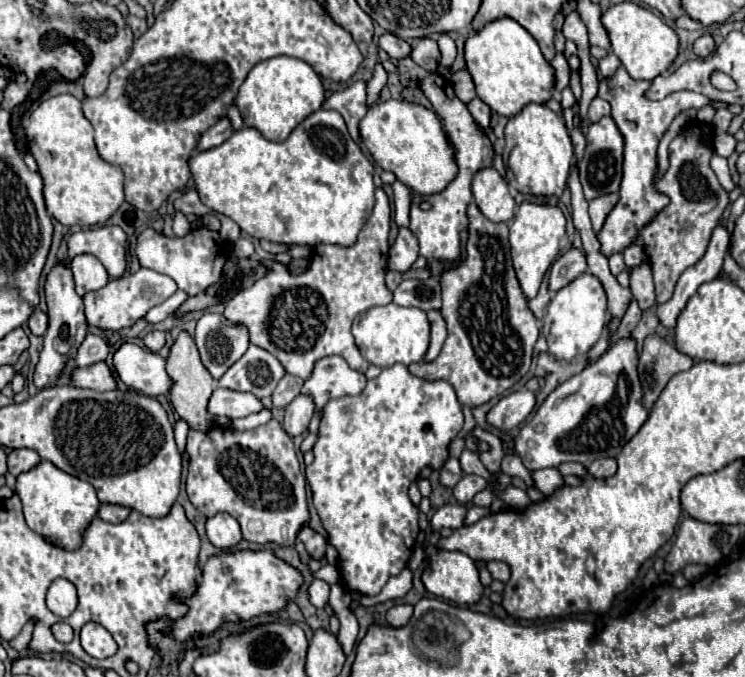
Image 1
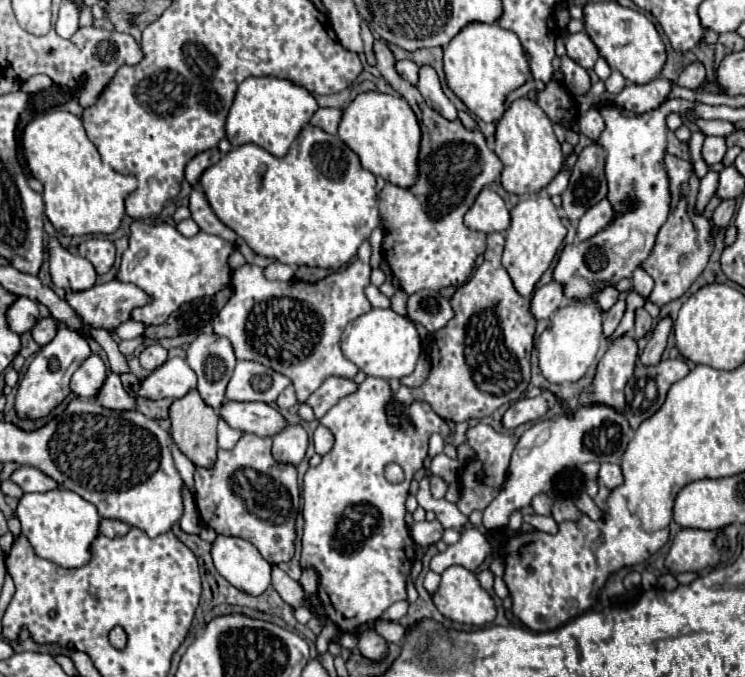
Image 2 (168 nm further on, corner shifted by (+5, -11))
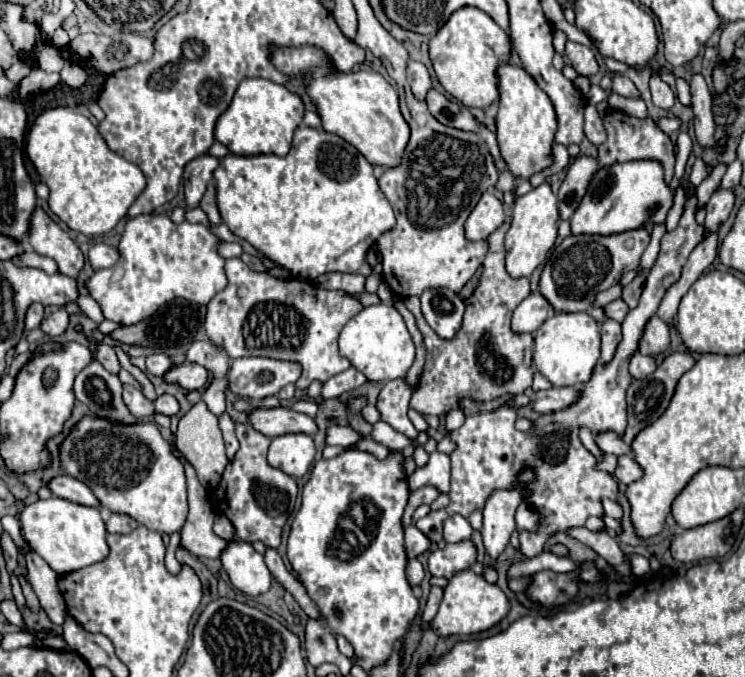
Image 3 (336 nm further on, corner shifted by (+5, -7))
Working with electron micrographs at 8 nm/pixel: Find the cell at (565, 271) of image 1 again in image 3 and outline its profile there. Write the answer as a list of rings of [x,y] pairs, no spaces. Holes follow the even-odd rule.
[[[536,291],[530,293],[514,311],[512,327],[516,333],[534,333],[550,315],[552,305],[546,301],[546,297]]]

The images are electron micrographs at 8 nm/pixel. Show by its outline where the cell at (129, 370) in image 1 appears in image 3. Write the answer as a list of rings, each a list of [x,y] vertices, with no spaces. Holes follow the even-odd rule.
[[[186,361],[186,363],[172,365],[172,369],[166,371],[162,379],[170,385],[180,385],[186,391],[194,391],[194,389],[202,389],[206,385],[208,371],[202,365],[194,365],[194,363]]]

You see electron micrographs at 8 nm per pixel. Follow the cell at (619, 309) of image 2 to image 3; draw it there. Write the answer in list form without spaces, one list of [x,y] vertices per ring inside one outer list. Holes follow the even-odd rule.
[[[604,319],[602,323],[602,363],[608,363],[616,351],[616,345],[620,343],[620,323],[612,319]]]

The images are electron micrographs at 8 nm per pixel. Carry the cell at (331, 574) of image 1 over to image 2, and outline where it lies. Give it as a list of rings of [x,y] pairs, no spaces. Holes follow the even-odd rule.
[[[218,535],[212,545],[212,559],[218,573],[248,595],[262,595],[270,587],[270,563],[258,555],[250,541]]]

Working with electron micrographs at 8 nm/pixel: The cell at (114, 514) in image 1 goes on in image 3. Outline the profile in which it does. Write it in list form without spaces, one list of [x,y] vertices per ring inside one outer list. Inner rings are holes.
[[[112,513],[110,519],[106,521],[106,529],[108,533],[130,533],[138,527],[138,523],[128,517],[128,515],[120,515],[120,513]]]

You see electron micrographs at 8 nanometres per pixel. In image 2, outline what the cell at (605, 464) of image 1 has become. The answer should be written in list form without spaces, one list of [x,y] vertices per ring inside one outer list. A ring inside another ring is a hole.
[[[602,463],[598,483],[600,483],[600,485],[606,485],[608,489],[616,489],[618,485],[622,485],[622,483],[624,483],[624,477],[622,477],[620,465],[614,465],[614,463]]]

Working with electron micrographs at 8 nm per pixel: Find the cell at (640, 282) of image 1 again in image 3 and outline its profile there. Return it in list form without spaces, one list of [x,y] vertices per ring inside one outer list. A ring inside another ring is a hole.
[[[654,315],[644,327],[644,333],[640,339],[640,353],[642,355],[658,355],[658,353],[666,351],[668,345],[670,345],[668,325]]]

